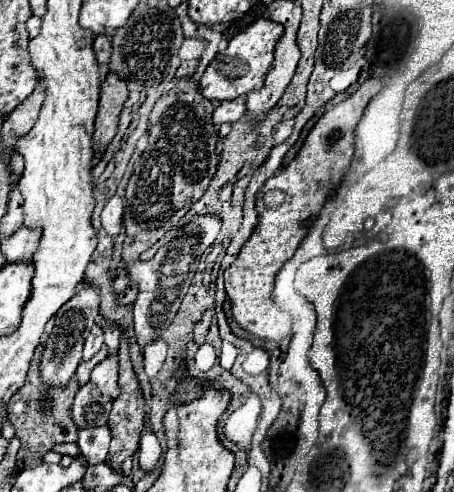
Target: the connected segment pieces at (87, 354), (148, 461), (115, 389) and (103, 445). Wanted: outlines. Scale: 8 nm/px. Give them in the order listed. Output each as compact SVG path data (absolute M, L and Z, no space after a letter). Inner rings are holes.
M94 326L90 336L86 338L86 344L84 344L84 354L82 354L82 360L90 360L104 344L104 332L100 326Z
M144 428L142 440L140 440L140 470L150 474L156 468L156 464L160 460L160 454L162 454L162 448L160 448L154 432Z
M118 352L106 356L94 370L90 380L110 398L118 398L120 386L118 386Z
M108 426L78 428L78 448L80 448L80 454L88 460L88 464L106 462L108 444L110 444Z

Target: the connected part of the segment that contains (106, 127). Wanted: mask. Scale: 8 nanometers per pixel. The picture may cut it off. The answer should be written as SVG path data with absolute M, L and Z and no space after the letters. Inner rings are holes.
M108 72L106 80L102 82L100 110L96 116L94 136L92 136L92 146L96 150L96 158L102 156L102 152L108 148L110 140L114 138L116 128L118 128L118 118L120 118L120 112L122 112L122 106L126 100L128 100L126 82L120 80L116 72Z

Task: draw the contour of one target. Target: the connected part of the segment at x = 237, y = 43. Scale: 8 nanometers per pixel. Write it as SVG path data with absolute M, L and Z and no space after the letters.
M260 18L254 24L250 24L244 32L236 34L230 40L228 48L220 52L206 68L204 76L200 78L200 94L208 100L224 102L224 100L234 100L236 96L244 96L252 90L262 88L264 78L274 62L276 42L282 38L282 34L284 34L284 26L270 18Z

